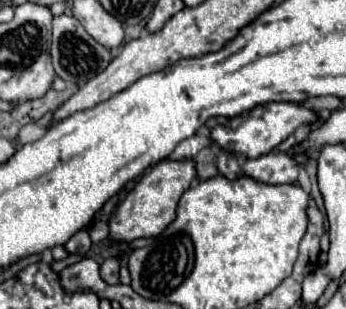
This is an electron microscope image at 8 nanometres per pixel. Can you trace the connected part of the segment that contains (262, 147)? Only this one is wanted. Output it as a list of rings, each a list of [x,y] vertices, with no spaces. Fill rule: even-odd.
[[[266,103],[258,105],[248,113],[242,113],[238,117],[232,117],[224,125],[216,125],[212,129],[212,141],[234,155],[248,155],[250,159],[256,159],[260,155],[270,153],[276,149],[282,141],[286,141],[300,125],[310,125],[318,121],[318,113],[300,105],[300,103]]]

